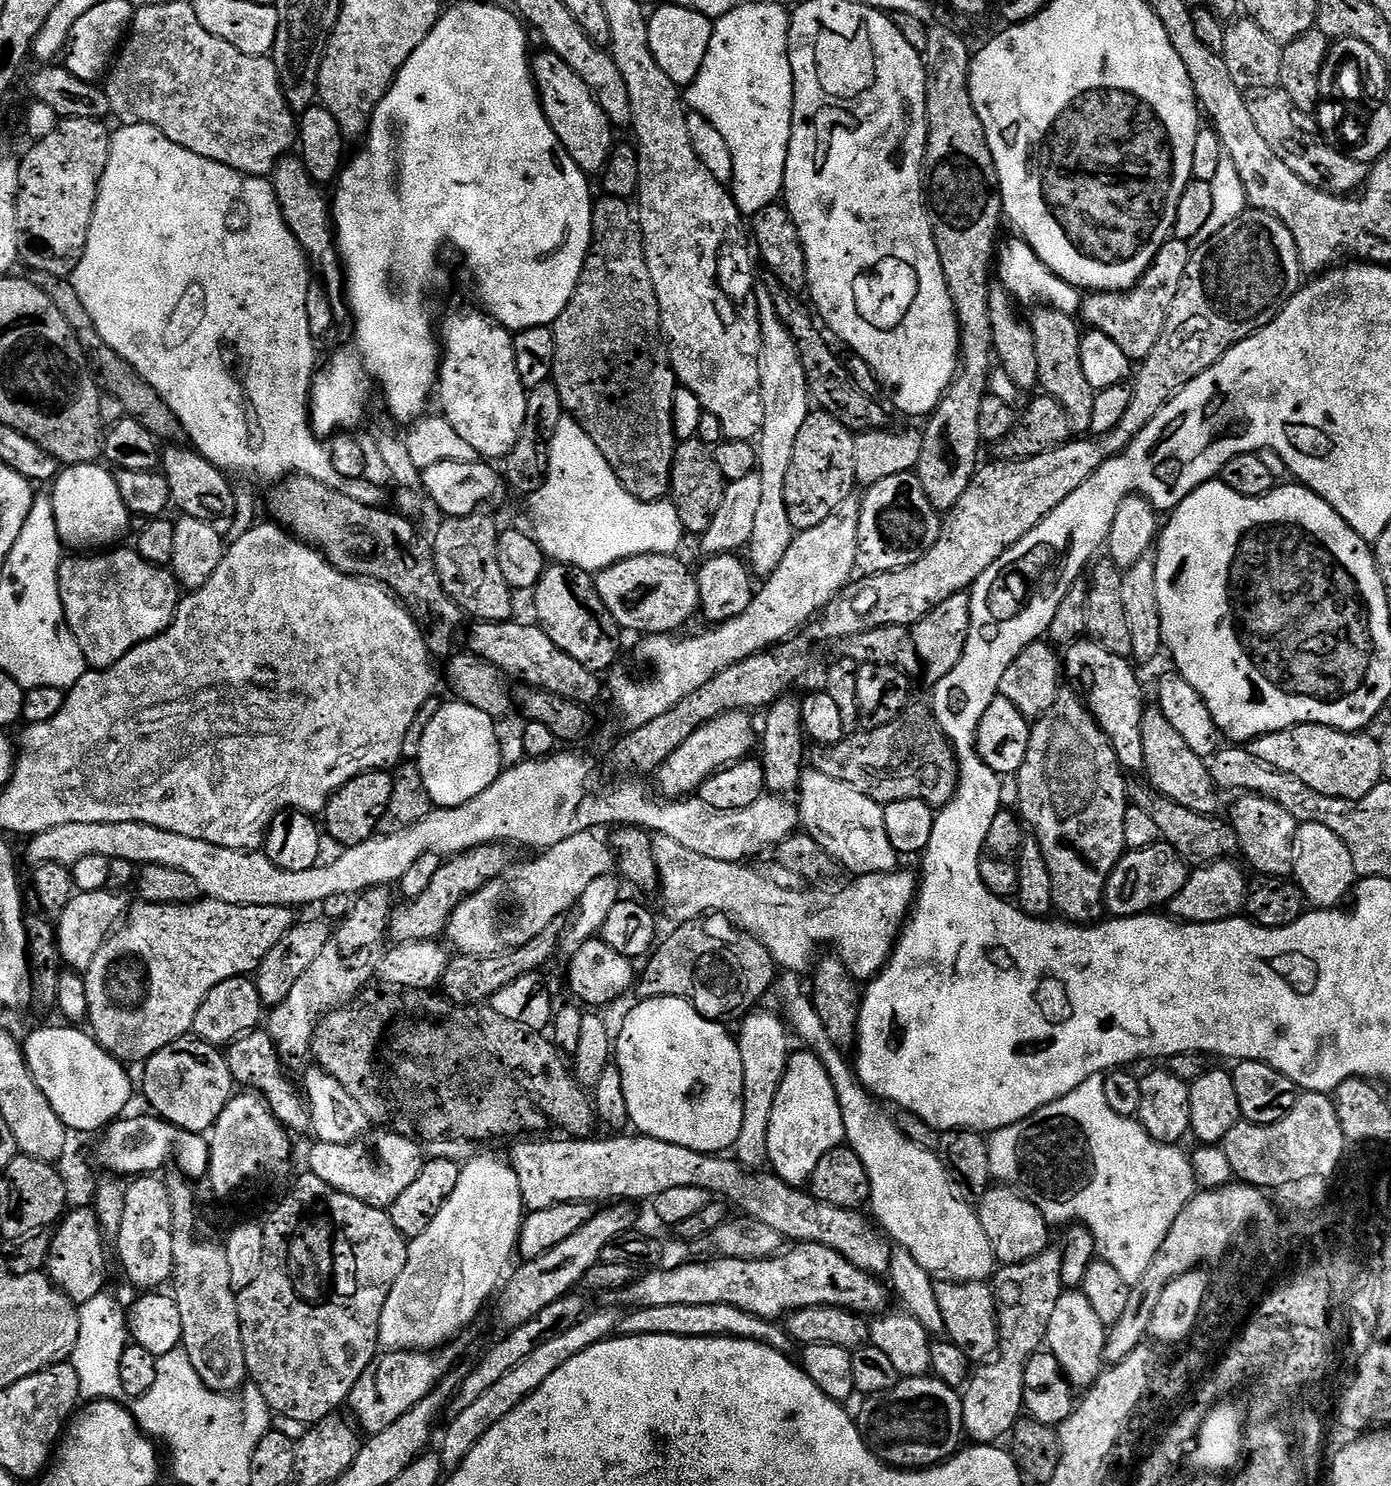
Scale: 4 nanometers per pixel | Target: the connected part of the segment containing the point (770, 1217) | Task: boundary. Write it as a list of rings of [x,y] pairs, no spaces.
[[[616,1134],[613,1140],[594,1140],[595,1138],[562,1138],[564,1140],[540,1140],[537,1144],[520,1144],[513,1150],[510,1155],[510,1163],[512,1169],[518,1174],[518,1182],[522,1190],[522,1198],[524,1199],[524,1206],[528,1212],[537,1212],[538,1210],[546,1210],[555,1204],[565,1204],[566,1202],[597,1202],[596,1200],[608,1200],[604,1202],[637,1202],[636,1200],[645,1200],[651,1202],[655,1200],[658,1194],[663,1194],[666,1190],[674,1190],[677,1186],[694,1186],[706,1190],[709,1194],[718,1195],[720,1198],[727,1198],[729,1201],[736,1200],[736,1204],[741,1209],[739,1210],[745,1216],[751,1216],[752,1219],[762,1222],[766,1226],[771,1226],[774,1230],[778,1230],[778,1234],[784,1237],[788,1242],[799,1242],[802,1244],[821,1244],[822,1246],[830,1246],[830,1250],[834,1250],[838,1254],[842,1254],[842,1258],[846,1258],[854,1266],[858,1266],[863,1272],[870,1272],[873,1276],[880,1278],[889,1271],[891,1266],[891,1258],[893,1245],[885,1238],[881,1229],[867,1215],[861,1214],[859,1211],[850,1208],[839,1208],[838,1206],[830,1206],[824,1204],[821,1200],[816,1200],[807,1191],[801,1190],[799,1187],[787,1184],[786,1181],[781,1180],[779,1176],[773,1174],[768,1170],[752,1171],[744,1167],[739,1160],[729,1158],[724,1154],[705,1154],[703,1152],[695,1152],[686,1146],[674,1146],[670,1142],[662,1142],[655,1140],[649,1136],[642,1136],[639,1134],[631,1134],[632,1136],[620,1136],[624,1134]]]

